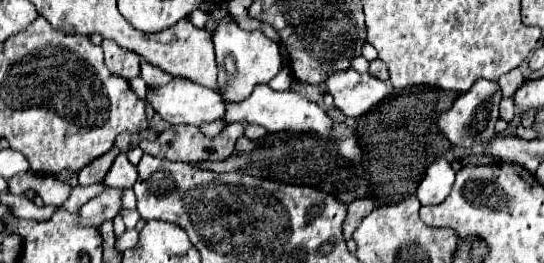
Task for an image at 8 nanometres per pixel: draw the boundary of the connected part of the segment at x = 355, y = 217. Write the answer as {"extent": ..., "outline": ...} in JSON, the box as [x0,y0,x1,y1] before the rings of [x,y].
{"extent":[343,199,373,241],"outline":[[[357,199],[347,207],[347,217],[343,221],[343,237],[345,241],[351,241],[353,231],[359,227],[359,223],[373,211],[371,199]]]}

